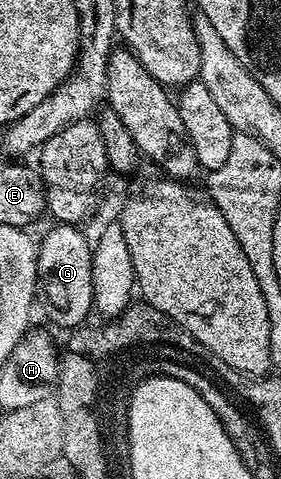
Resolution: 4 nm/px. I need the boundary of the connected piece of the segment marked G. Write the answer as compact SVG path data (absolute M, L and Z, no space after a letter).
M54 224L43 236L38 247L38 288L37 301L46 309L46 314L62 326L78 328L87 321L94 310L94 289L92 288L91 239L81 234L74 224Z

